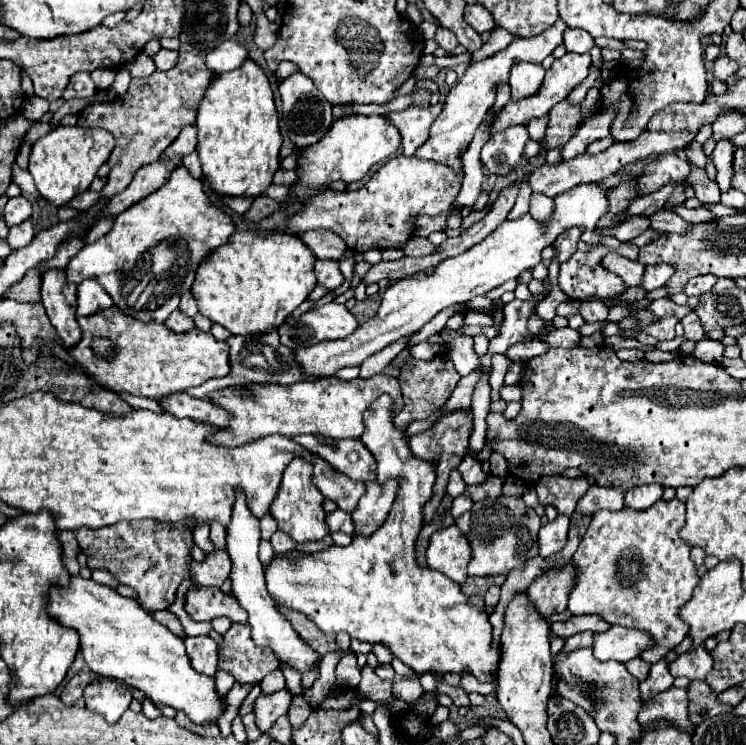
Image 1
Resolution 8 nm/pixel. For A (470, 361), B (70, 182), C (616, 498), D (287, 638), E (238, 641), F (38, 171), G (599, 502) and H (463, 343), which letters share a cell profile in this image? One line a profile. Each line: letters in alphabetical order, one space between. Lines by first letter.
A H
B F
C G
D
E

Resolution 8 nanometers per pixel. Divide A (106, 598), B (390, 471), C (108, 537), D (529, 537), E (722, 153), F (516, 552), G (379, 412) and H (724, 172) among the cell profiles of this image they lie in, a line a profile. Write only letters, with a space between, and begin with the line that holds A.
A
B G
C
D F
E H

